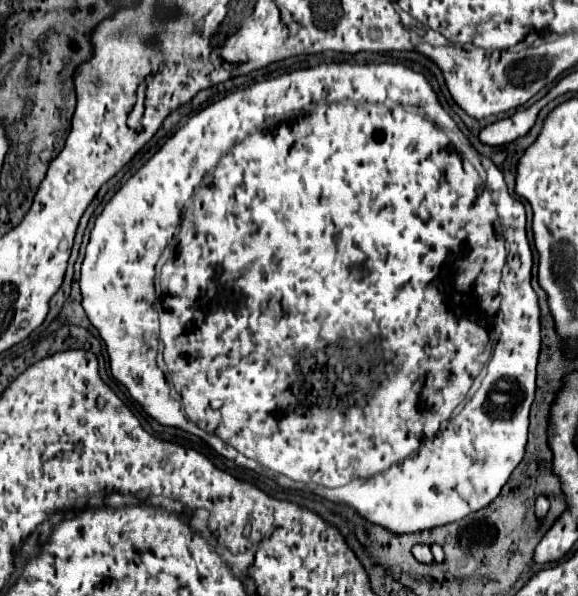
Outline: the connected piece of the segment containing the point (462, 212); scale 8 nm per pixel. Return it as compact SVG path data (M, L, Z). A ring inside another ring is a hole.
M331 62L320 63L315 68L301 69L301 72L291 72L291 74L283 74L283 76L277 76L277 78L271 78L271 80L265 80L265 82L259 82L259 84L253 84L245 90L239 90L239 92L233 92L229 96L225 96L223 100L215 102L215 104L209 104L205 110L201 110L197 116L193 116L181 130L177 130L157 152L155 156L141 168L137 170L123 186L119 192L115 192L115 196L105 204L103 212L97 216L95 220L95 226L91 230L91 240L87 244L87 252L85 252L85 260L83 260L83 266L81 266L81 294L83 294L83 308L87 312L87 318L91 320L91 324L99 330L99 336L105 340L107 344L107 354L109 354L109 364L111 364L111 374L115 380L119 380L127 390L129 394L145 408L145 412L155 418L159 424L163 426L175 426L175 428L181 428L181 430L187 430L187 432L195 432L199 434L199 428L209 432L209 434L215 434L213 436L213 442L209 442L221 456L229 458L229 460L235 460L237 456L233 456L233 452L243 452L247 458L251 460L257 460L261 462L263 466L279 472L279 474L285 474L297 482L301 482L301 491L313 492L322 498L331 498L333 502L340 504L347 504L351 508L355 508L363 518L367 518L369 522L373 524L379 524L379 526L385 526L387 530L395 532L395 534L411 534L411 532L421 532L421 530L431 530L435 526L443 526L443 524L451 524L451 522L457 522L461 518L465 518L467 514L471 512L477 512L481 508L485 508L489 502L493 502L497 498L497 494L501 492L503 484L509 480L511 472L515 470L515 466L521 462L523 454L525 454L525 442L527 442L527 428L529 428L529 408L531 408L531 402L535 399L535 366L537 366L537 358L539 358L539 348L541 348L541 334L539 334L539 306L537 306L537 294L535 290L531 288L531 268L533 268L533 256L531 256L531 246L529 246L529 240L527 240L527 234L525 234L525 208L523 204L509 196L507 192L507 186L505 186L505 180L503 180L503 174L501 170L493 164L493 161L486 156L479 154L475 148L468 141L467 137L459 130L456 123L449 118L449 115L441 104L437 102L437 96L433 92L433 88L429 86L427 78L419 72L413 72L405 66L401 66L399 63L384 62L384 63L355 63L355 62ZM177 230L177 246L175 246L175 258L171 258L165 266L163 266L163 272L161 272L161 290L163 290L163 296L159 300L159 324L155 325L155 264L161 256L161 252L165 250L165 246L171 242L173 238L173 232ZM233 280L237 280L237 288L241 288L241 296L249 296L249 306L243 310L243 306L237 306L237 302L233 302ZM253 324L257 324L257 328L261 328L261 340L265 340L265 344L269 344L269 348L243 348L247 338L251 342L251 334L247 332L247 326L253 328ZM159 326L159 338L163 340L165 348L163 348L163 358L165 358L165 364L169 368L169 374L171 374L171 380L175 384L175 390L181 394L181 402L173 400L171 394L169 394L169 382L165 378L165 374L159 370L157 362L155 362L155 356L157 356L157 350L159 350L159 338L155 336L158 332Z

